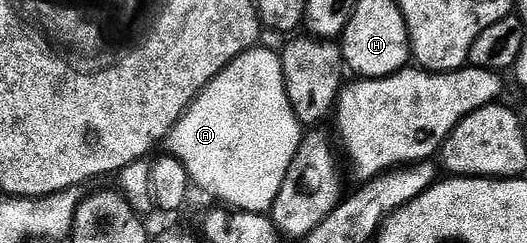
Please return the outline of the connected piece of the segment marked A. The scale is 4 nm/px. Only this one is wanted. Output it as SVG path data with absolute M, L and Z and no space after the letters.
M263 47L238 55L197 95L166 138L167 152L186 167L189 182L236 211L267 214L271 210L302 144L302 126L286 95L280 58L277 50Z

